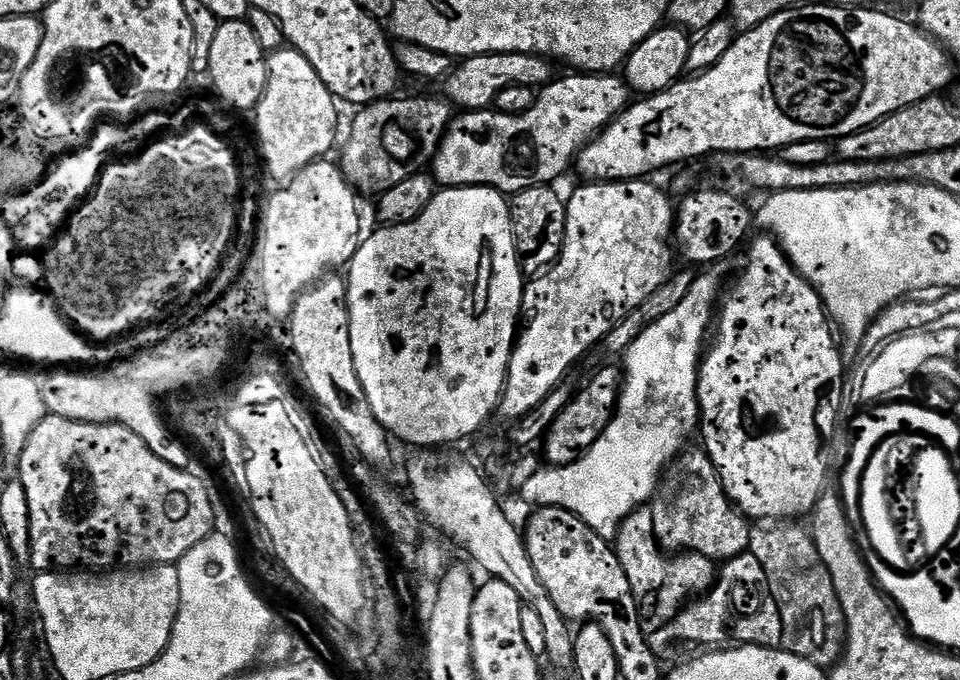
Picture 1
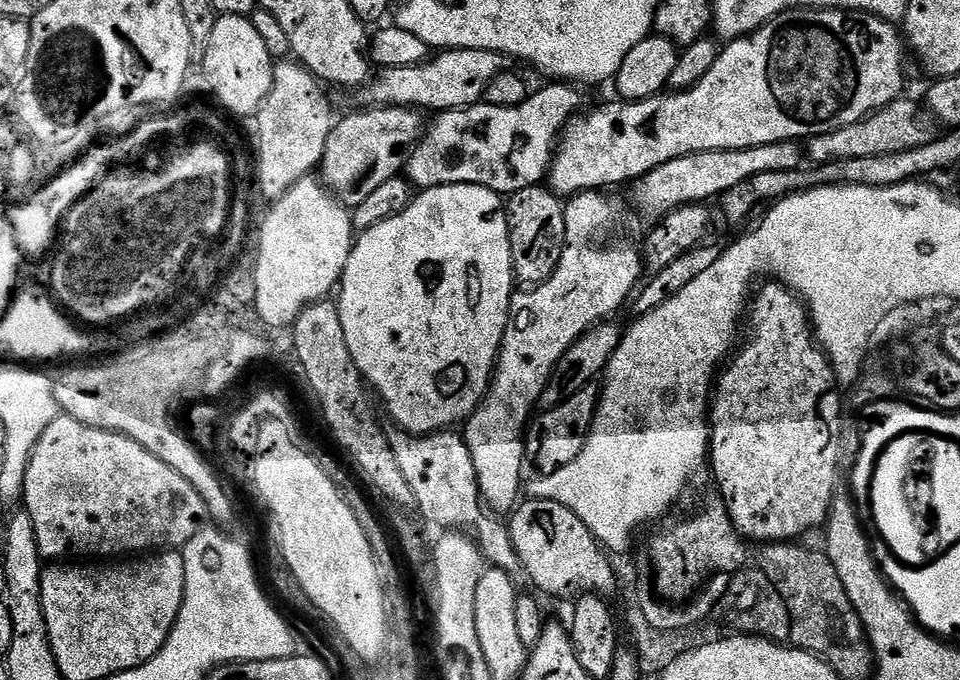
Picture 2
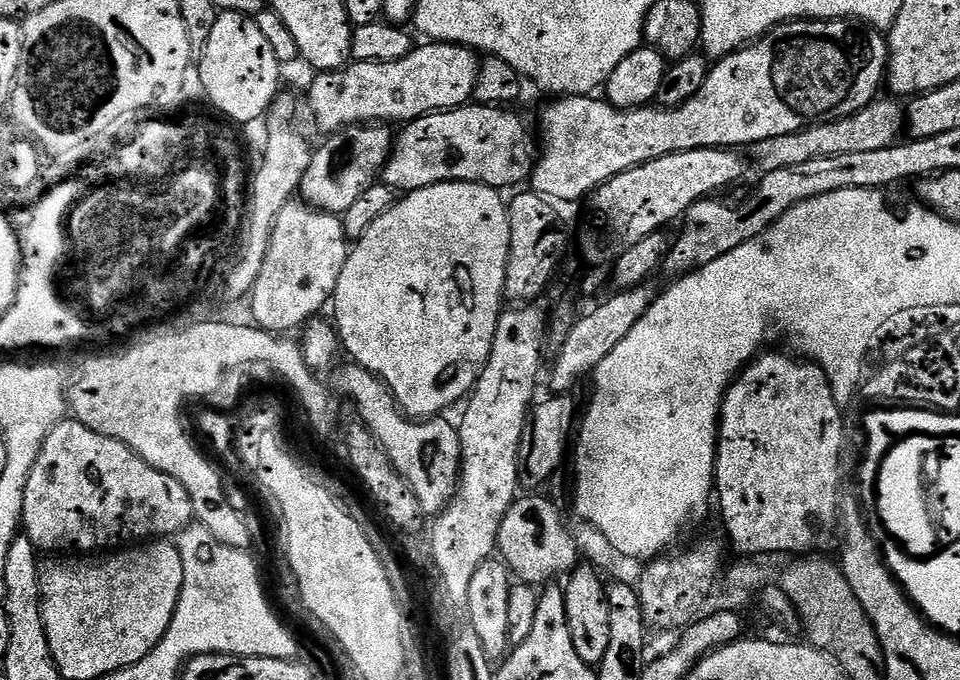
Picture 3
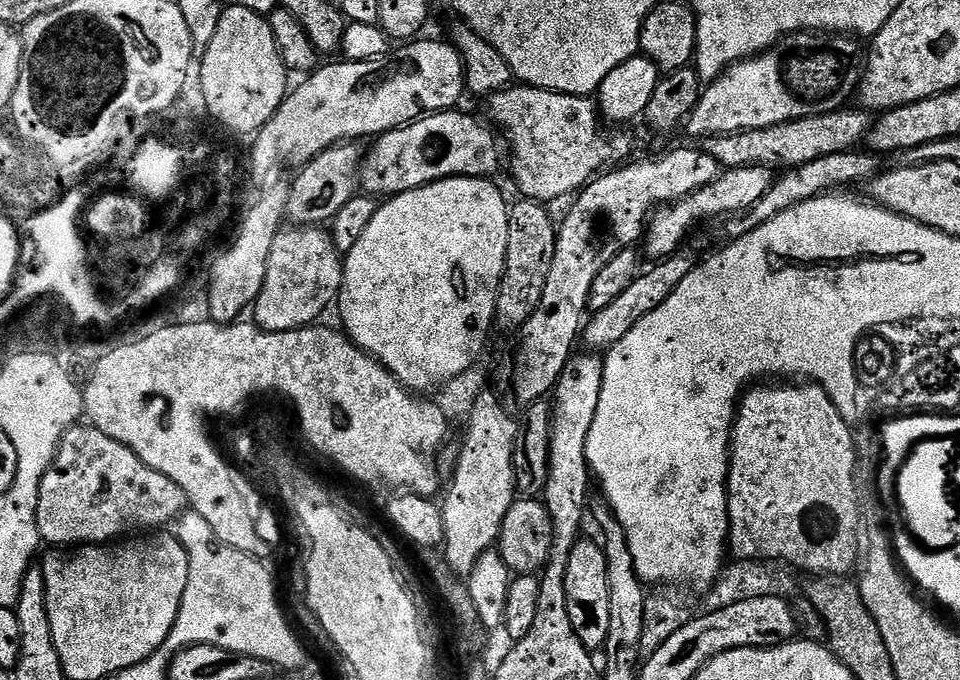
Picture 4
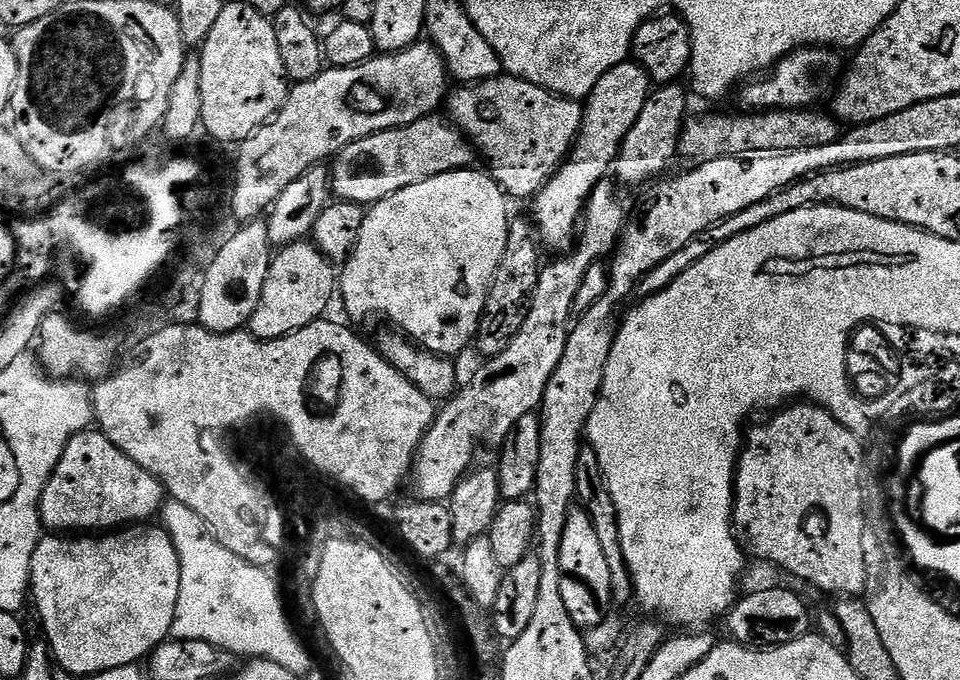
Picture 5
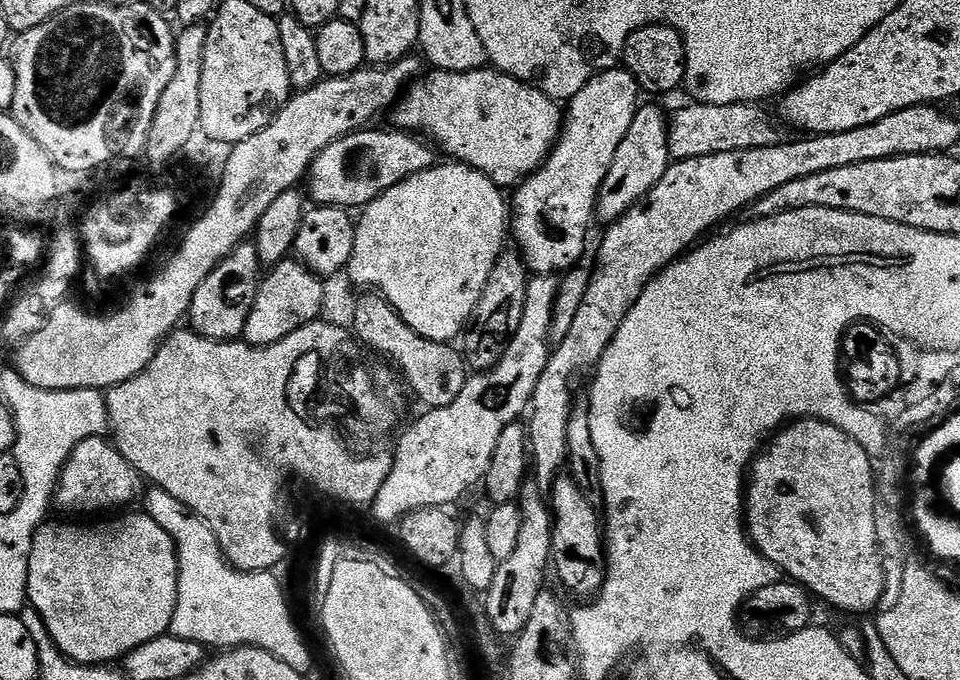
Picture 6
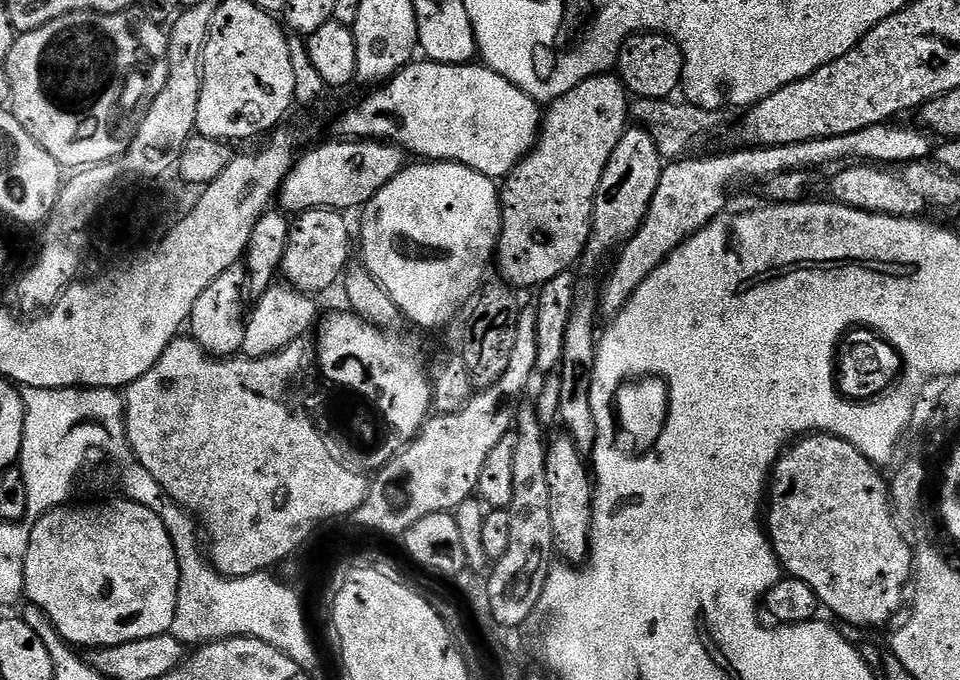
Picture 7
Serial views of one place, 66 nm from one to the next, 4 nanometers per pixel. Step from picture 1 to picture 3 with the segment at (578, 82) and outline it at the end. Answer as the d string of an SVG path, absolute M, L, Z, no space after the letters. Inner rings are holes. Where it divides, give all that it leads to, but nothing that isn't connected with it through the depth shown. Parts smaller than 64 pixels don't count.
M469 102L463 108L452 108L448 112L431 112L403 125L404 132L395 137L392 154L382 173L383 183L390 185L397 193L417 192L435 184L485 184L487 188L515 189L529 179L536 166L538 140L528 129L528 124L516 110L505 110L500 106Z

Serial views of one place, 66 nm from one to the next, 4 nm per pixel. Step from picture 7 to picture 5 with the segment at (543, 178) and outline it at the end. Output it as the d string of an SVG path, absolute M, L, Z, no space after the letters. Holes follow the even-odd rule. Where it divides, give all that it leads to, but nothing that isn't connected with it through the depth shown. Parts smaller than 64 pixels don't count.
M635 62L619 64L600 76L598 86L594 86L583 105L584 117L580 134L576 137L568 159L548 180L546 186L542 186L542 190L530 204L531 219L540 233L540 243L547 251L549 248L554 252L552 254L565 254L573 250L578 225L592 189L609 175L610 169L615 165L616 155L620 153L620 143L624 141L626 134L630 134L630 126L638 122L638 114L642 114L642 106L646 106L648 93L653 88L646 70L642 70L642 66Z

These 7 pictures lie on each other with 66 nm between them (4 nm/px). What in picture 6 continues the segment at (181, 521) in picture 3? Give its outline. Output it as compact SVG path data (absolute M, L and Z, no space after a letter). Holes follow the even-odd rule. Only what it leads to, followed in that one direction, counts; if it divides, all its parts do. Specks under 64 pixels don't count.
M91 436L82 442L78 442L78 446L70 454L70 458L60 475L60 480L56 483L54 504L57 509L60 507L64 512L104 512L100 514L108 514L111 513L108 512L111 508L124 510L132 506L127 506L127 504L134 503L136 499L137 503L145 488L145 477L141 476L138 470L134 470L134 466L130 466L130 462L126 462L126 458L116 449L115 443L111 439L103 436Z

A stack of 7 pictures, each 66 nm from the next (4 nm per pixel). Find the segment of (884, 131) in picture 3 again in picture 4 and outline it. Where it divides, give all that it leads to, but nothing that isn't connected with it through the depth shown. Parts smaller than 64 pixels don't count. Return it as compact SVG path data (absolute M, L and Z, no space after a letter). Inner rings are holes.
M845 106L838 112L798 118L794 122L782 122L778 126L766 126L762 130L709 136L703 141L702 148L711 158L716 159L724 170L753 166L787 170L802 166L806 162L814 162L814 158L826 158L826 154L842 154L859 149L867 141L868 131L873 123L873 113L859 106Z

